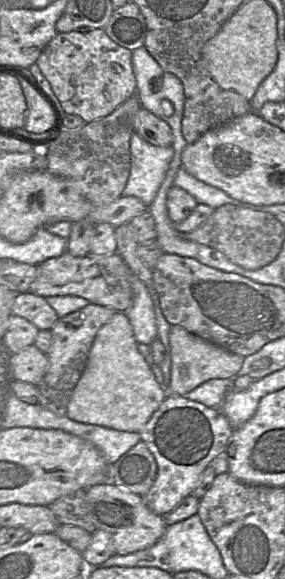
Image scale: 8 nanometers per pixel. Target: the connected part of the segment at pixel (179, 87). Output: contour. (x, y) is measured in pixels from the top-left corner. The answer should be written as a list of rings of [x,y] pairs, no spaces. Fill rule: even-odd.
[[[145,46],[139,47],[132,51],[132,66],[136,78],[136,94],[141,102],[141,106],[152,112],[157,117],[163,119],[172,130],[172,147],[174,150],[174,155],[165,177],[176,176],[177,172],[182,167],[182,152],[188,145],[182,134],[182,118],[185,105],[183,84],[177,76],[165,71],[148,52]],[[163,99],[170,100],[174,105],[174,112],[171,116],[166,116],[161,110],[161,101]]]

